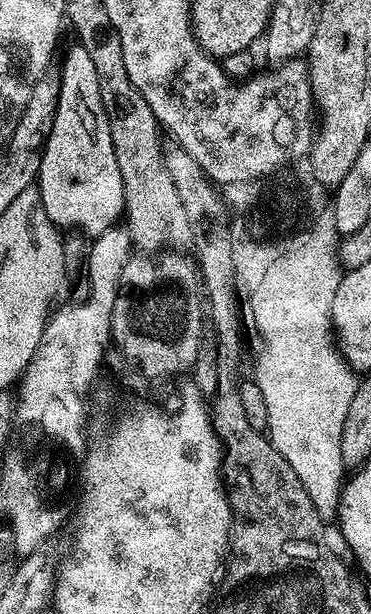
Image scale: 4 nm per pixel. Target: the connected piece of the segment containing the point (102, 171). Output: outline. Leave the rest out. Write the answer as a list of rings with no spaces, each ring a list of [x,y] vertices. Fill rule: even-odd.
[[[73,43],[70,48],[68,47],[64,50],[63,55],[69,59],[69,65],[66,65],[62,61],[59,65],[59,71],[65,74],[65,82],[60,84],[61,90],[59,91],[58,97],[58,109],[55,111],[54,127],[52,127],[49,137],[45,140],[45,148],[41,151],[41,169],[38,171],[36,184],[41,191],[43,207],[58,230],[66,231],[65,229],[78,229],[79,232],[86,233],[86,238],[92,239],[100,235],[103,231],[107,231],[112,225],[118,224],[119,218],[126,210],[123,179],[119,175],[119,163],[115,163],[115,147],[111,143],[111,127],[107,123],[107,111],[103,111],[103,99],[99,95],[99,75],[96,77],[69,77],[69,69],[73,69],[73,61],[89,61],[91,58],[91,55],[81,53],[82,50],[83,46],[81,46],[80,43]]]

